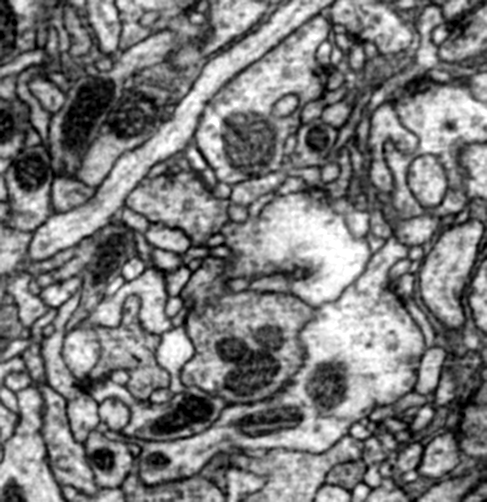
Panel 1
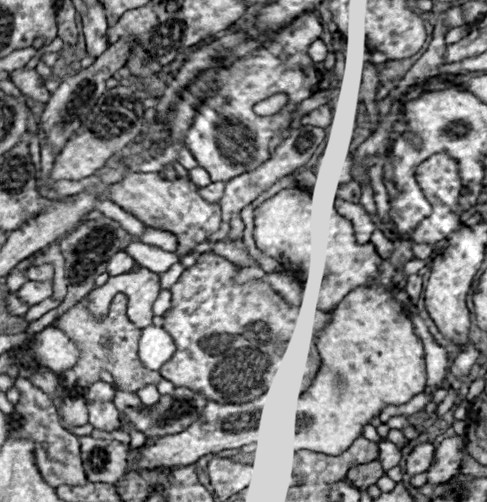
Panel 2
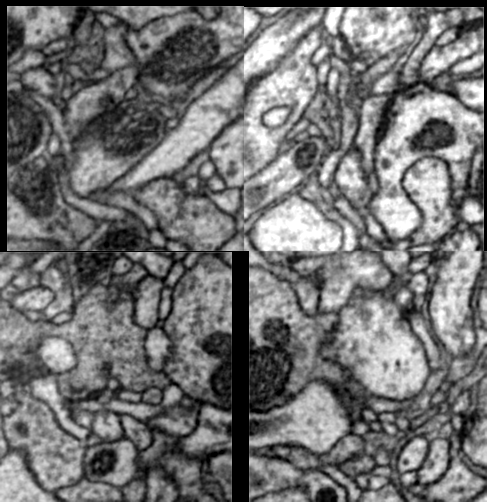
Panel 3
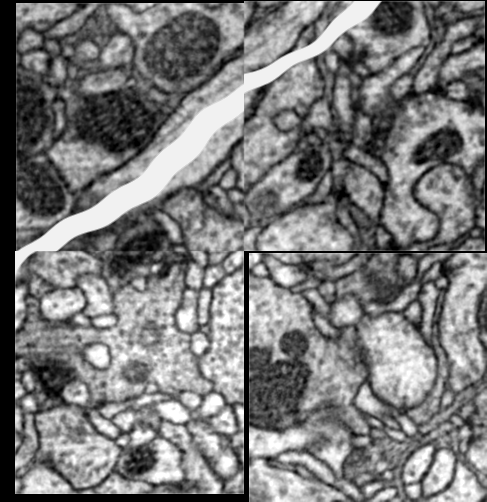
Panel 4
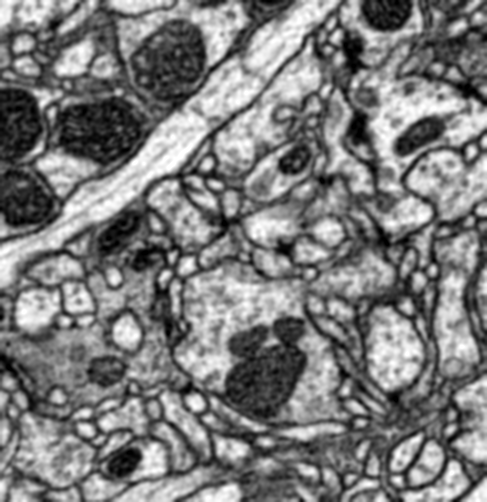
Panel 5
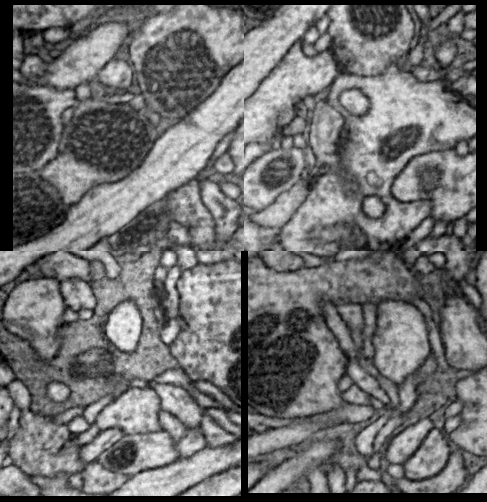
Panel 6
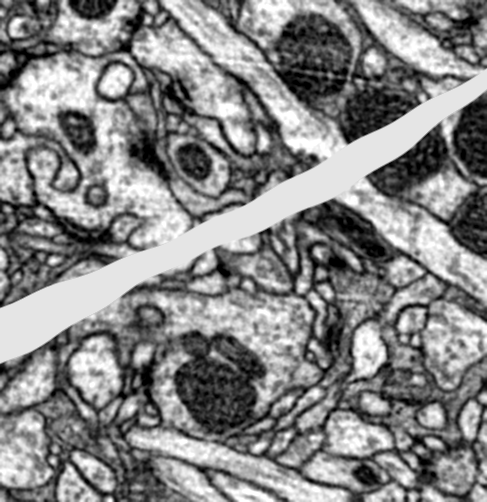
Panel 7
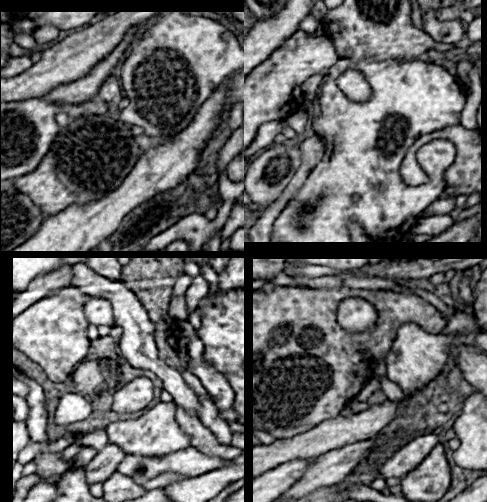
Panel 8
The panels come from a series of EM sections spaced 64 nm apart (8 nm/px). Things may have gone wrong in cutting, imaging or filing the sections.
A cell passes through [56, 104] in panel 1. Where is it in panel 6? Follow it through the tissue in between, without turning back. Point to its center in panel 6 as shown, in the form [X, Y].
[33, 64]

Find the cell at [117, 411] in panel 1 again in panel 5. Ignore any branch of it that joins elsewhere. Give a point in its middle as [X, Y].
[115, 442]

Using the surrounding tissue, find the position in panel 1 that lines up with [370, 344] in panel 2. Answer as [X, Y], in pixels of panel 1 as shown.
[365, 343]

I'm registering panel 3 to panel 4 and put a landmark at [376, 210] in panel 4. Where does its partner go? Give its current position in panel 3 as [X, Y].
[365, 204]

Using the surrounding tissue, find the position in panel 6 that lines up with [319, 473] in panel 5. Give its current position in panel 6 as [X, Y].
[323, 463]

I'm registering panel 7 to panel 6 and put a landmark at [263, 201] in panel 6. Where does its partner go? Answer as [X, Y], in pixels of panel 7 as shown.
[207, 186]

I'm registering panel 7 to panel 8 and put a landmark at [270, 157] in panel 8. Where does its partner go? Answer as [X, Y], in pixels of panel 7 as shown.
[203, 155]

